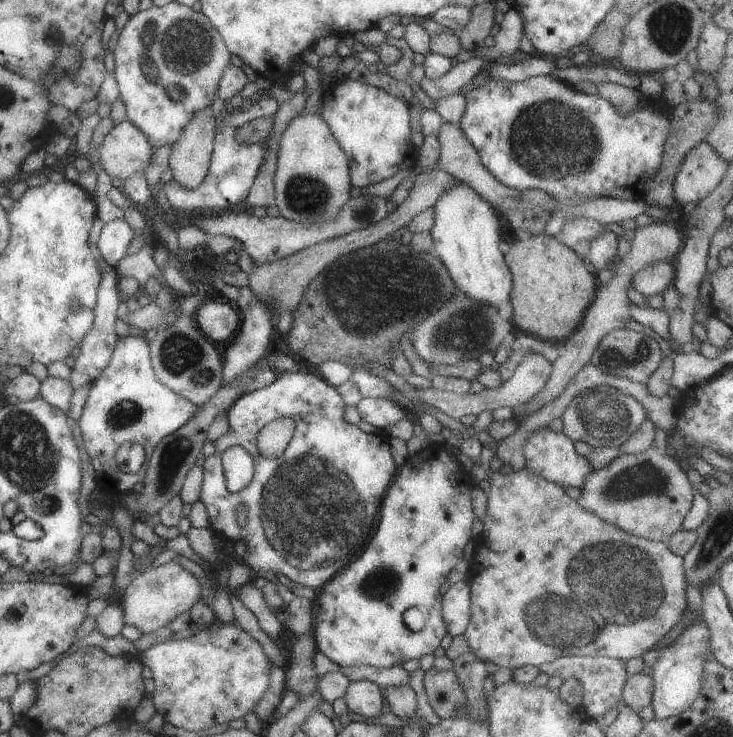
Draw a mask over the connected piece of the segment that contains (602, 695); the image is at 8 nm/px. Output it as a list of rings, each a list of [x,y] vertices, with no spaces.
[[[566,655],[540,665],[538,670],[539,674],[546,674],[549,678],[553,675],[560,675],[564,680],[576,678],[576,682],[580,682],[580,686],[583,686],[582,706],[586,708],[586,714],[595,721],[602,718],[609,709],[622,704],[622,689],[630,678],[630,674],[626,672],[626,661],[608,656]]]

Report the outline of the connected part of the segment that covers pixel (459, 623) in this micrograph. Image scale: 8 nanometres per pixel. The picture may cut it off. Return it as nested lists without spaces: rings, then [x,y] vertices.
[[[468,581],[455,582],[442,596],[442,620],[452,637],[465,632],[470,620],[472,594]]]

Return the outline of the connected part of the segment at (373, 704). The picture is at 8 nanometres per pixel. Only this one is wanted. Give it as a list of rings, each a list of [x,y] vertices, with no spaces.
[[[366,680],[351,681],[343,698],[350,712],[357,712],[366,717],[380,715],[384,706],[382,689]]]

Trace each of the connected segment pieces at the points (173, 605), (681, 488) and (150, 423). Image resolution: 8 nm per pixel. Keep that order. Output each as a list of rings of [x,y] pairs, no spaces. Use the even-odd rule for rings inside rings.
[[[175,560],[156,567],[148,566],[133,576],[126,590],[118,597],[118,603],[124,612],[124,624],[136,626],[143,633],[166,627],[176,616],[190,610],[200,600],[202,584],[204,582],[200,578],[196,578]]]
[[[656,428],[652,446],[644,452],[621,454],[612,460],[608,466],[592,470],[590,476],[580,486],[582,495],[579,496],[578,500],[575,500],[578,502],[578,506],[582,506],[584,510],[596,514],[604,522],[608,522],[608,524],[612,524],[612,526],[616,526],[628,534],[646,538],[646,540],[667,543],[668,539],[682,528],[684,518],[686,518],[694,500],[692,484],[688,481],[682,466],[672,456],[666,454],[667,437],[668,435],[664,430]]]
[[[144,334],[119,337],[108,366],[101,370],[100,378],[91,385],[79,418],[84,446],[94,467],[97,488],[112,498],[131,492],[135,484],[143,482],[150,456],[160,440],[182,428],[198,410],[196,404],[174,394],[155,377],[149,344],[144,338]],[[126,442],[144,448],[145,461],[138,472],[122,472],[116,463],[116,452]]]

